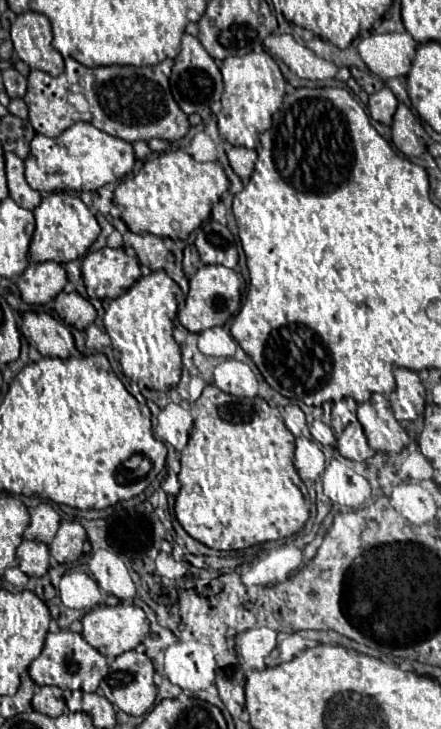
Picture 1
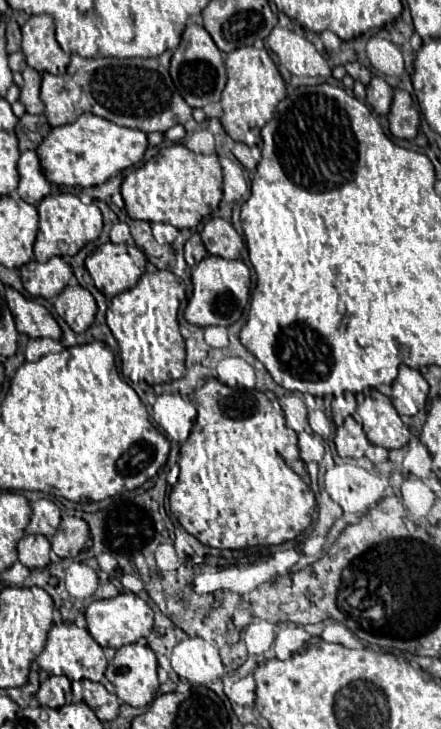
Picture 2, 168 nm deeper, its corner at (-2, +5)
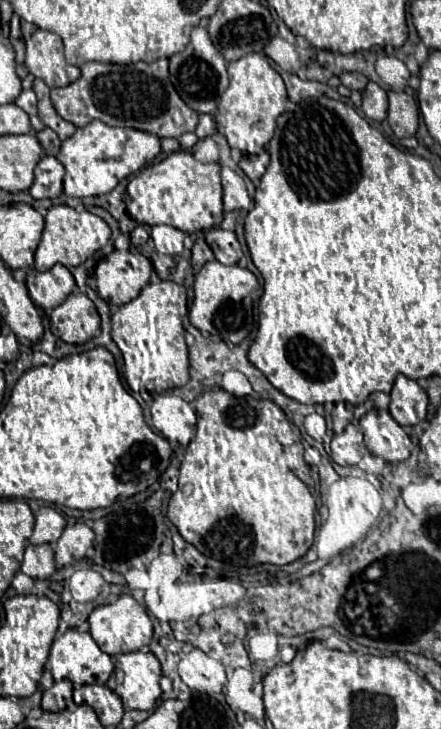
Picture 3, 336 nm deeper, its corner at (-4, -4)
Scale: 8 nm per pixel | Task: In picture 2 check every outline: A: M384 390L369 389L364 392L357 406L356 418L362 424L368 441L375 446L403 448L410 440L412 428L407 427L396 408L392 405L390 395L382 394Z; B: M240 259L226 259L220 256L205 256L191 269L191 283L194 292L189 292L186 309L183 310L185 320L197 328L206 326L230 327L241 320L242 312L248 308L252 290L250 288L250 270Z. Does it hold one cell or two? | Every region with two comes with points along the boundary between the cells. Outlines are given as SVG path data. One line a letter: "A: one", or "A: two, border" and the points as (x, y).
A: one
B: one

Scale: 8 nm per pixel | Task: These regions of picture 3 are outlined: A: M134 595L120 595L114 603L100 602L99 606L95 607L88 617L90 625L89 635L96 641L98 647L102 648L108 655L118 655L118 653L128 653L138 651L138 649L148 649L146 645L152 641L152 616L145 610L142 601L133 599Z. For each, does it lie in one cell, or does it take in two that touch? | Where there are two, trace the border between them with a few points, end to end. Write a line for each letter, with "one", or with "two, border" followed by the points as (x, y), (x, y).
A: one

